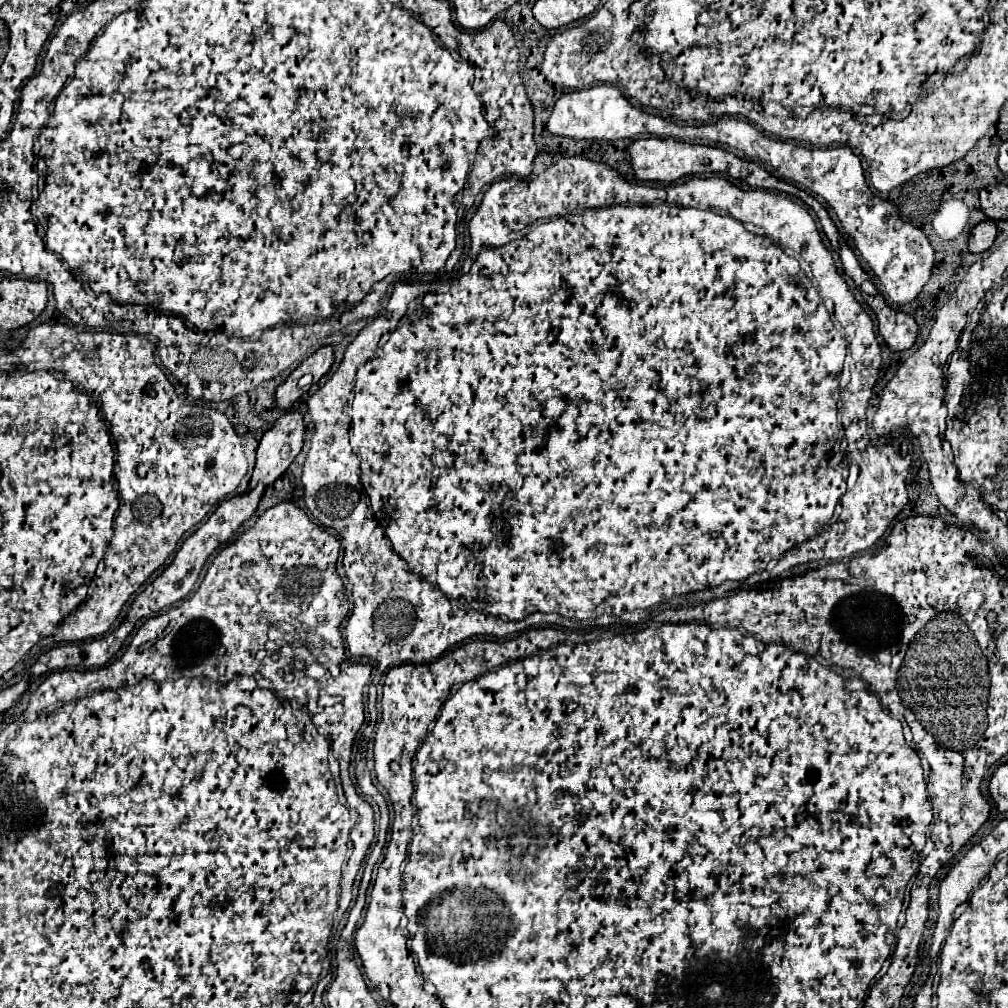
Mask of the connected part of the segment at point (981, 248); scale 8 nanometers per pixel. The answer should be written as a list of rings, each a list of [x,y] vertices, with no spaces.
[[[993,220],[979,222],[969,234],[969,252],[985,252],[993,246],[997,236],[997,228]]]

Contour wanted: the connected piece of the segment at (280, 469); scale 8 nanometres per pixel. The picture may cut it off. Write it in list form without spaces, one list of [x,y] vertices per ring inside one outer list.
[[[297,410],[285,412],[271,430],[267,430],[257,448],[257,462],[249,482],[249,490],[257,484],[271,486],[295,460],[303,448],[305,424]]]

